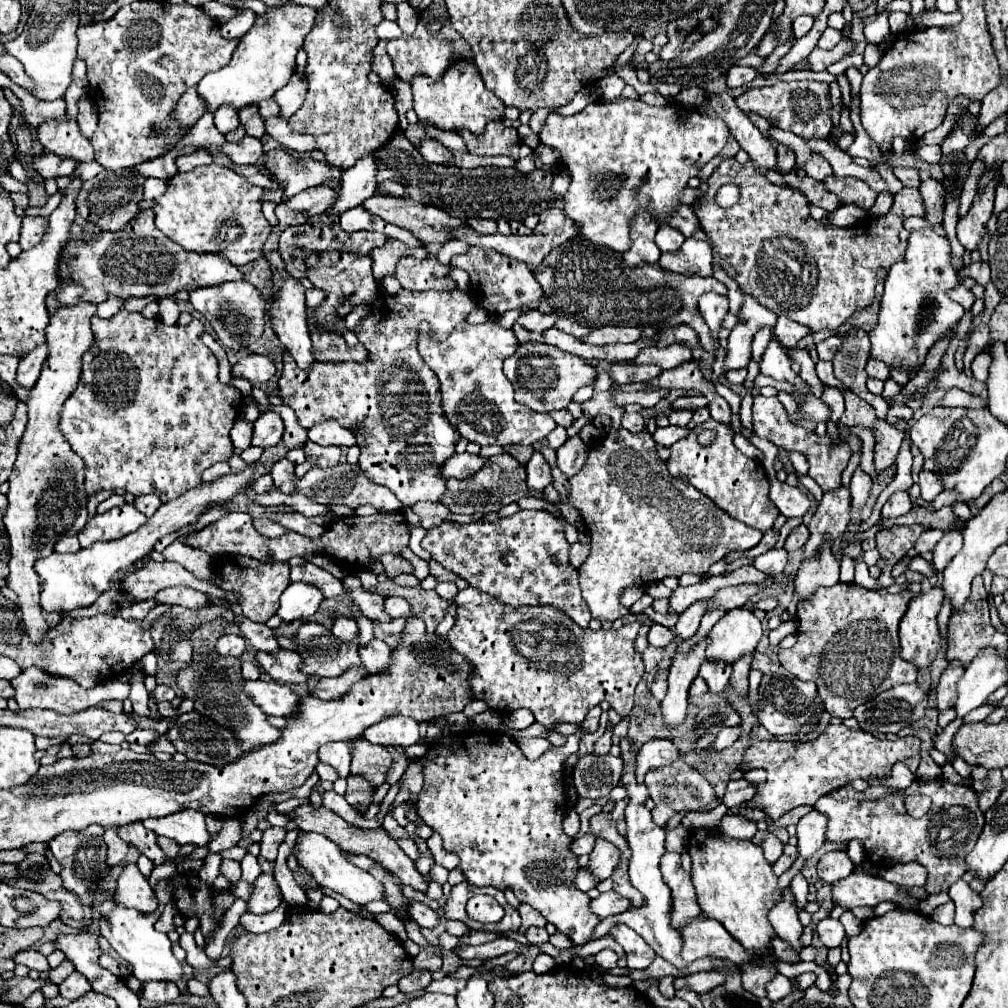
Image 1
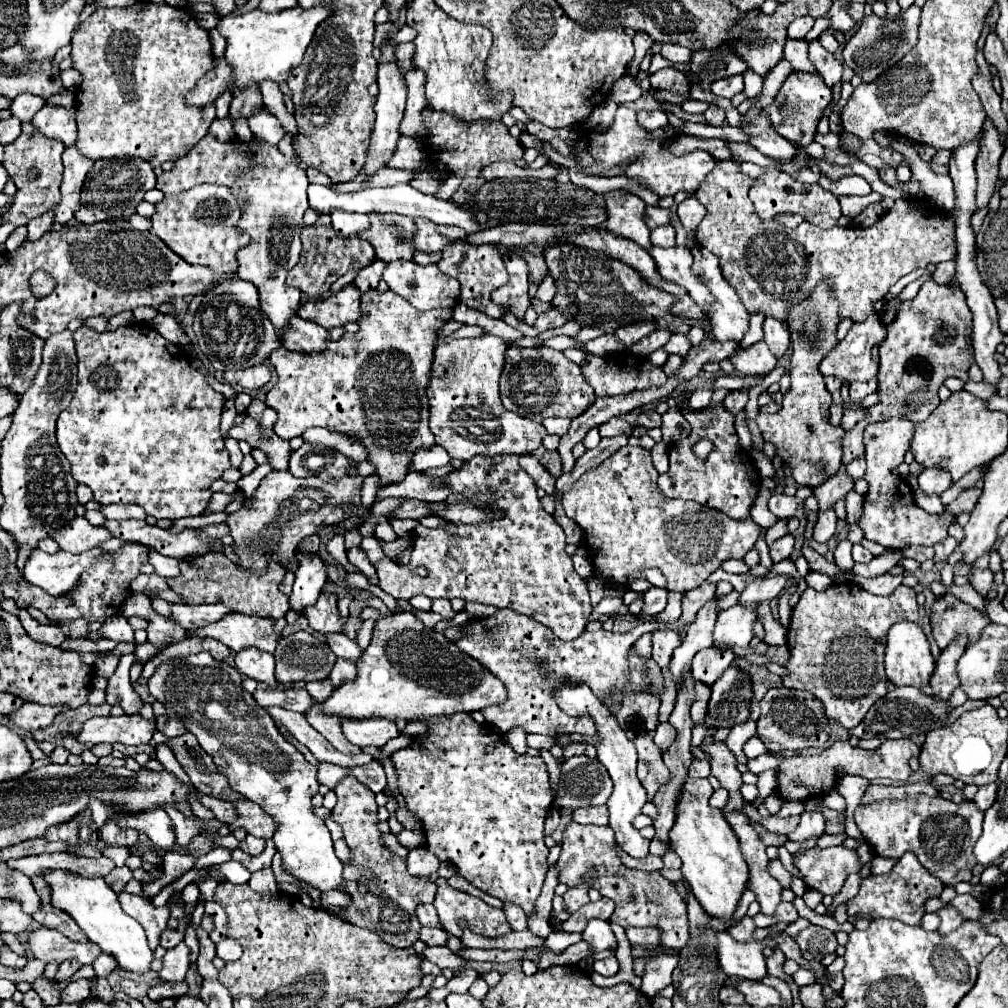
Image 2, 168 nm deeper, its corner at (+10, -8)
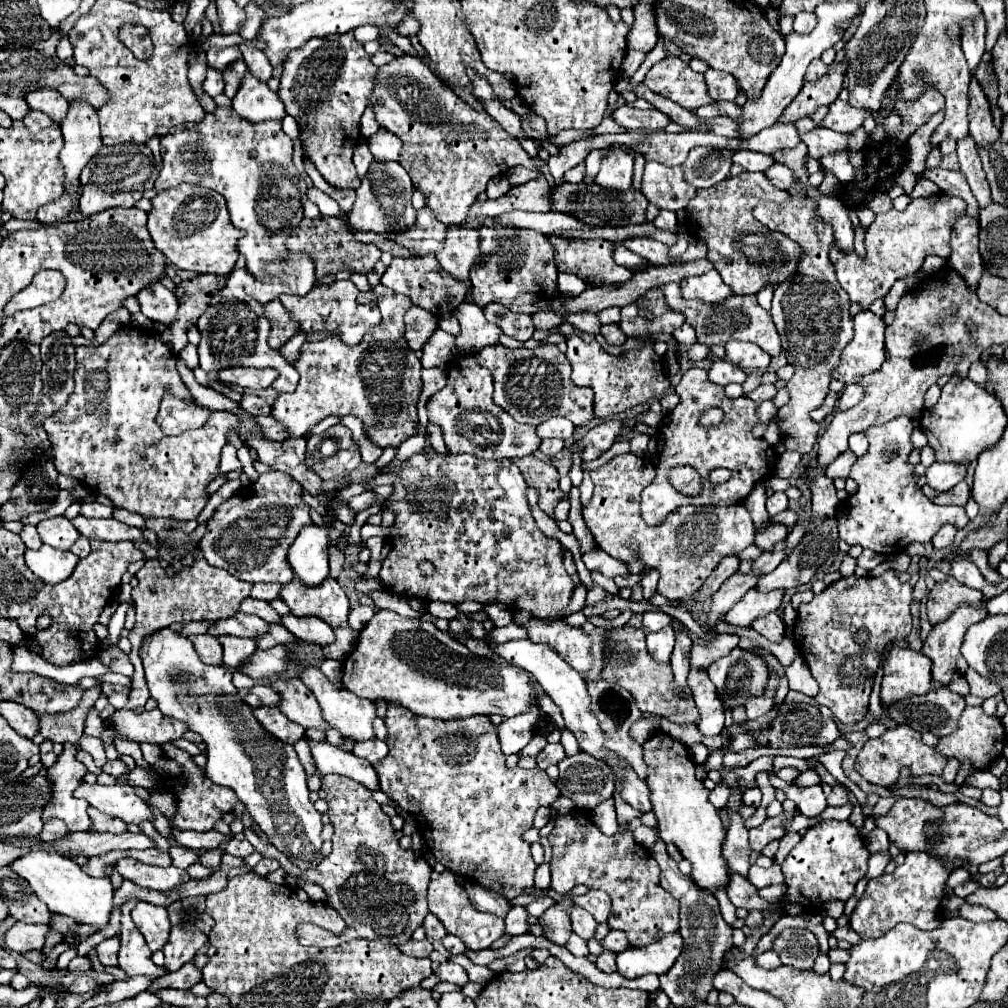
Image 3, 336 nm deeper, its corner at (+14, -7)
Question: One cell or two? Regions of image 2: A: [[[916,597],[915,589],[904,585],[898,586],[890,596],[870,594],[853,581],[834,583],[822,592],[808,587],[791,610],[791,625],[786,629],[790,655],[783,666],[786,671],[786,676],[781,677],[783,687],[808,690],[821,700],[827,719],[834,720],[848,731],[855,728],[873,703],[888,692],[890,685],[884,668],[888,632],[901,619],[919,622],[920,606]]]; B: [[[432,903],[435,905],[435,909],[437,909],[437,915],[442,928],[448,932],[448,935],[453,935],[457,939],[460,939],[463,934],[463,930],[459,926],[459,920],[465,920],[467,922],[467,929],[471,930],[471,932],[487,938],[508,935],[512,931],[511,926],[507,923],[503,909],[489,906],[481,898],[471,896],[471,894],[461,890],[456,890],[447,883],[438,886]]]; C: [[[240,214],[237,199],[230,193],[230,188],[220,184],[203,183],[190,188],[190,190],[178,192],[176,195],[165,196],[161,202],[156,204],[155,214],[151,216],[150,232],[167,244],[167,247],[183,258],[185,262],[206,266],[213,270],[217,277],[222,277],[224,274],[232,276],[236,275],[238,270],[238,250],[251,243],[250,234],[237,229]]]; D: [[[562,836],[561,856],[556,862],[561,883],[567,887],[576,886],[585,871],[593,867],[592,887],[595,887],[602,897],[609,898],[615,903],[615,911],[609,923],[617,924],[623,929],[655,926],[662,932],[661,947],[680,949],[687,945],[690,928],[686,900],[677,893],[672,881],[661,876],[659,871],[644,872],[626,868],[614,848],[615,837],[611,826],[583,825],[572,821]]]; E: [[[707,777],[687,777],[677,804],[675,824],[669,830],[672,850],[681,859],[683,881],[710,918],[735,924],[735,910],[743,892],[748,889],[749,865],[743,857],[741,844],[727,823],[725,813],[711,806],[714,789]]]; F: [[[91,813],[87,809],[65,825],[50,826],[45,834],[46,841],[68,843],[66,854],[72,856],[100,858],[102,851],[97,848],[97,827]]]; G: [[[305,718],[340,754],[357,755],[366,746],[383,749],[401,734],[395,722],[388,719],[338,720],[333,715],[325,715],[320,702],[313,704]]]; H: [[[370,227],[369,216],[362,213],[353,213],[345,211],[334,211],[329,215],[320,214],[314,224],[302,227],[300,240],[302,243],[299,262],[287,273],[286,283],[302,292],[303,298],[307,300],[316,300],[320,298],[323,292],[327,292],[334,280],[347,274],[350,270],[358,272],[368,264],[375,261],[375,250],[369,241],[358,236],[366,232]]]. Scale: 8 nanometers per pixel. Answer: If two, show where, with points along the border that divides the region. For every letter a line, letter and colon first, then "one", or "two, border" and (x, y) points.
A: one
B: one
C: one
D: one
E: one
F: one
G: two, border (340, 720), (342, 733), (360, 749)
H: two, border (330, 214), (331, 227), (337, 234), (341, 236), (357, 235)

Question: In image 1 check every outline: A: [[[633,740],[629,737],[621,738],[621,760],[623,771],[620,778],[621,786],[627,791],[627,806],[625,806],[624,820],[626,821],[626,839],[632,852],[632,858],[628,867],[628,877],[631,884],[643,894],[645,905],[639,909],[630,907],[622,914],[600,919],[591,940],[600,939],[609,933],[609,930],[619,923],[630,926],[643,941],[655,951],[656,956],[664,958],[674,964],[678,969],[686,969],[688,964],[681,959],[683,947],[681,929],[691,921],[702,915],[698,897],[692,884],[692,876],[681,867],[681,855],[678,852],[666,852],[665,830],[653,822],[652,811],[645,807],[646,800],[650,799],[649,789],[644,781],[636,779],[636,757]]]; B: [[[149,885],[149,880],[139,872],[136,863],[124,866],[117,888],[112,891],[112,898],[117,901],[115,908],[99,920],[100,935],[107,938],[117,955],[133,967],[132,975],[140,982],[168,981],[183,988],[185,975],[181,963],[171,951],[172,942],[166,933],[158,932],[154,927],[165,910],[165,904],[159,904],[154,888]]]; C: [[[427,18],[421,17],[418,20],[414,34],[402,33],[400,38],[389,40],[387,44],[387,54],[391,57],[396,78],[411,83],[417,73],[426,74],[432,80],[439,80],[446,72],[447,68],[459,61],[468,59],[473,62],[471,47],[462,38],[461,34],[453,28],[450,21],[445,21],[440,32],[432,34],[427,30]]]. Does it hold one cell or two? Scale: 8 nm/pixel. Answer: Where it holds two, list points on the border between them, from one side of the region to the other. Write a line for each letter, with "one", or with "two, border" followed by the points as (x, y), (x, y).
A: two, border (666, 852), (660, 858), (659, 868), (671, 896), (669, 923), (679, 931)
B: two, border (117, 902), (146, 912), (155, 911), (159, 904)
C: one

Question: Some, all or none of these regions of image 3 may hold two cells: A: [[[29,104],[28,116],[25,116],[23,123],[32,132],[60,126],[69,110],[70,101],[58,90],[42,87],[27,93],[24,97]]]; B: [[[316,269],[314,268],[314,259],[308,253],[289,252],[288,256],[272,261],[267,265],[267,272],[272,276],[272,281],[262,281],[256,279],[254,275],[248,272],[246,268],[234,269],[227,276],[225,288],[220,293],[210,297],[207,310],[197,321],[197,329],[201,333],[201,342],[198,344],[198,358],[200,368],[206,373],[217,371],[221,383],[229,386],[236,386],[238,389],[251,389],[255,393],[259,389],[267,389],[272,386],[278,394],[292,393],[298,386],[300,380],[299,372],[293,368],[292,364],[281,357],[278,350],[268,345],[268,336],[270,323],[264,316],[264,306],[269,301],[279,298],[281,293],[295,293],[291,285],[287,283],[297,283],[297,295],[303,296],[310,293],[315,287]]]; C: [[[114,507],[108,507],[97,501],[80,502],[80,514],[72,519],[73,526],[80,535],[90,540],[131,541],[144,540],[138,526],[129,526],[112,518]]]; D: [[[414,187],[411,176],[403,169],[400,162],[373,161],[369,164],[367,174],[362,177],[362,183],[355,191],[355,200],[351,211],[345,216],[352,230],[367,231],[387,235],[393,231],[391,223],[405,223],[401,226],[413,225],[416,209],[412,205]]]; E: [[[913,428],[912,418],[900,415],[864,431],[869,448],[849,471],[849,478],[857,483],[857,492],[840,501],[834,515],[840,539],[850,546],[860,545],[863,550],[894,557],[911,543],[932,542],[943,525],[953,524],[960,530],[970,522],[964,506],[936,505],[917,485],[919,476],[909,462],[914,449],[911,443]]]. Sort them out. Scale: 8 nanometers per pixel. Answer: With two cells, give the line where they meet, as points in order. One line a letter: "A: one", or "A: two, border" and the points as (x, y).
A: two, border (30, 110), (35, 109), (43, 112), (55, 124)
B: two, border (218, 372), (222, 368), (231, 366), (270, 367), (277, 372), (272, 385)
C: two, border (80, 514), (88, 517), (111, 518)
D: one
E: one

